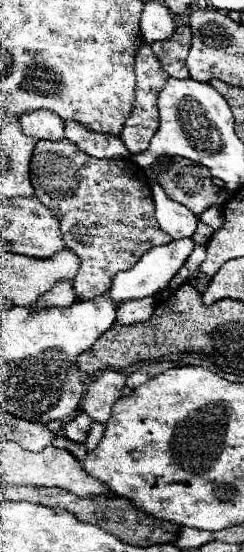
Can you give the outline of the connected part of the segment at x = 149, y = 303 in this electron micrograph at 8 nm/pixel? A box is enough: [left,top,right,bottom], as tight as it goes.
[116,297,155,326]

